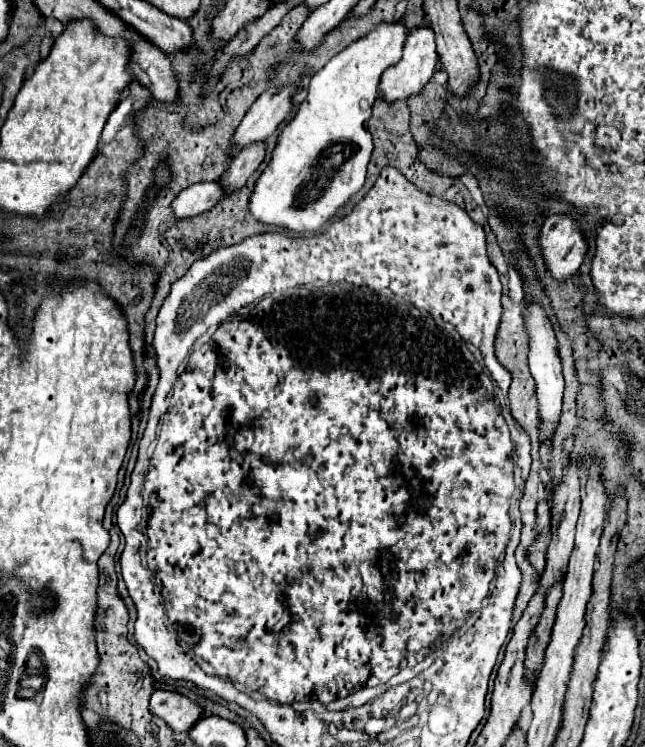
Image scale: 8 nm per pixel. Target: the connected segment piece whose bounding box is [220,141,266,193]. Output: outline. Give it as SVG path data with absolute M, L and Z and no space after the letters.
M260 141L256 145L250 145L250 147L244 147L242 151L238 151L234 155L234 159L232 159L230 169L220 179L222 187L228 193L234 193L240 187L244 187L246 179L260 167L260 163L264 161L264 157L266 157L266 143L264 141Z

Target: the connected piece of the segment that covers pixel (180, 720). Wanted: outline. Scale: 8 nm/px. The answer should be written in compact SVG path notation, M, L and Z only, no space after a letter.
M170 691L152 693L150 713L162 717L174 731L186 731L204 717L204 709L198 703L190 701L186 695Z

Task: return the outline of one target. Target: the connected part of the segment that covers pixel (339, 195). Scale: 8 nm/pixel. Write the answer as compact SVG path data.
M382 21L334 55L310 79L308 97L278 137L274 157L250 197L250 211L258 221L298 233L320 231L362 189L372 153L368 119L378 97L378 83L382 73L400 61L406 37L404 21Z

